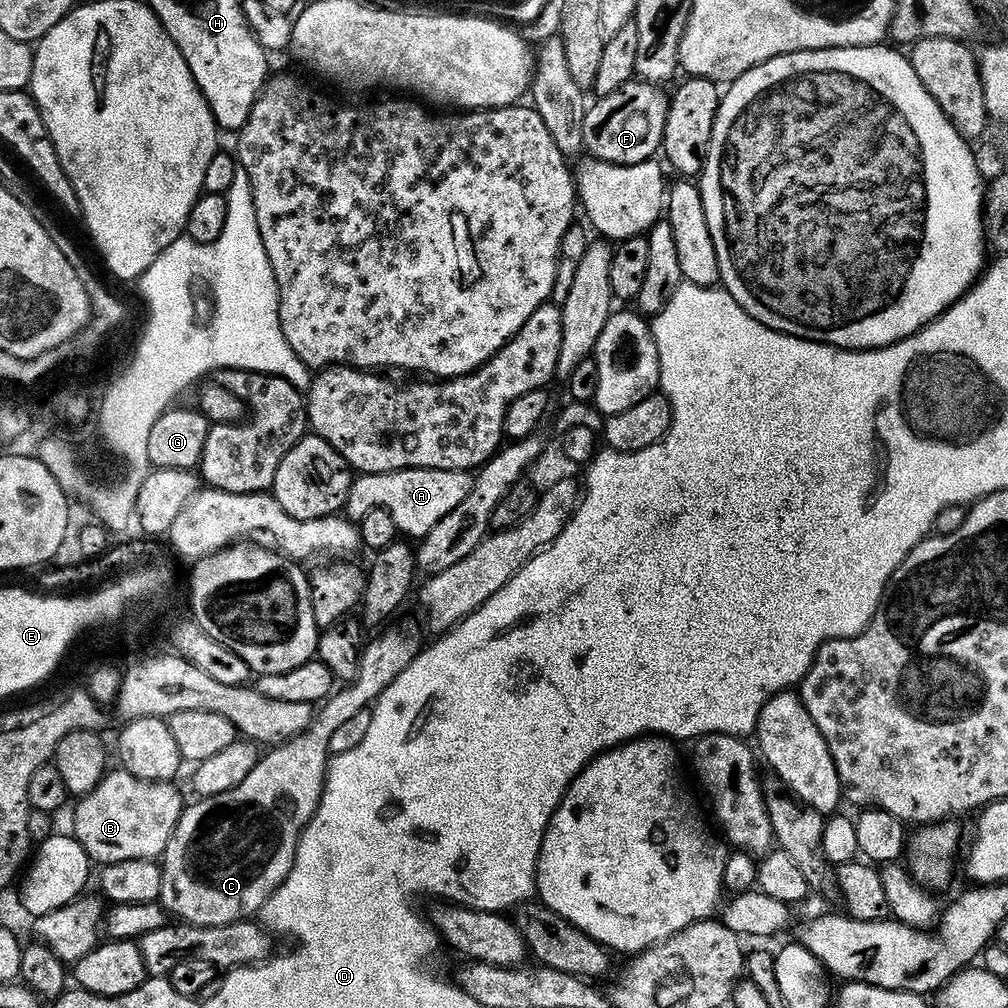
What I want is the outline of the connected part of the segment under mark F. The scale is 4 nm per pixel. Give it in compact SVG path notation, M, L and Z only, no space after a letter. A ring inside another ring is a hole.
M633 78L608 96L601 96L587 105L582 122L583 151L589 157L611 164L637 164L653 159L664 143L664 127L668 117L670 96L658 84Z

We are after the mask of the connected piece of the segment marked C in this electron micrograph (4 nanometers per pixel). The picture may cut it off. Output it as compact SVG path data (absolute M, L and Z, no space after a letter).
M385 627L372 641L365 643L360 650L360 661L356 675L343 685L344 688L333 691L315 709L310 726L285 744L267 749L268 752L257 759L254 770L230 790L217 796L202 796L185 807L184 813L166 842L160 866L159 905L169 917L185 924L198 926L222 926L239 920L255 917L264 907L264 903L274 894L274 890L286 879L296 857L296 847L300 835L308 820L316 813L320 795L324 789L324 773L328 771L330 737L334 730L342 727L358 710L376 703L376 699L410 666L410 662L420 653L422 641L412 628Z

